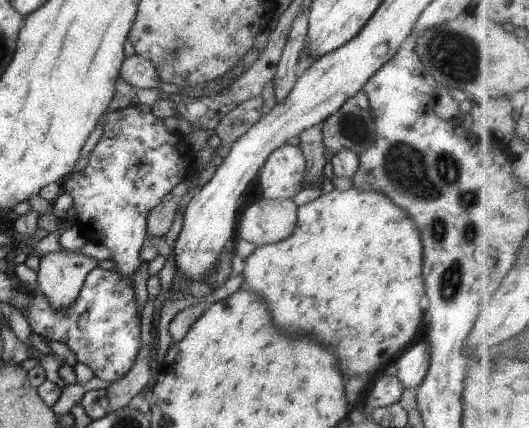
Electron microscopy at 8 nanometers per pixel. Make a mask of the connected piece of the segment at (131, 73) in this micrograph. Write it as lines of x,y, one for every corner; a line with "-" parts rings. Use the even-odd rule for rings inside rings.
135,53
123,59
118,76
129,86
139,89
155,89
158,84
163,83
159,80
153,64

